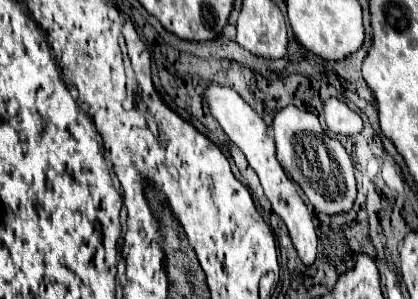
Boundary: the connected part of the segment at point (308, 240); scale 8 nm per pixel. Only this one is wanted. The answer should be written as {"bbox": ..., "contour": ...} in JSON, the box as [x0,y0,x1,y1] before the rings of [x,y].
{"bbox":[201,83,317,265],"contour":[[[211,83],[211,85],[207,85],[203,89],[201,99],[203,99],[203,103],[207,103],[209,113],[219,121],[221,129],[243,151],[243,155],[247,157],[251,169],[257,173],[257,177],[259,177],[259,181],[263,185],[263,191],[265,191],[265,195],[267,195],[267,199],[269,199],[269,203],[273,207],[273,211],[287,225],[289,237],[291,237],[291,241],[293,241],[293,245],[297,249],[299,259],[305,265],[313,265],[313,261],[317,257],[317,235],[315,235],[313,219],[311,219],[311,213],[305,207],[303,199],[299,197],[295,183],[285,175],[283,167],[279,165],[279,161],[275,157],[275,141],[273,141],[273,137],[269,137],[265,121],[241,99],[241,95],[237,91],[233,91],[229,87],[221,87],[221,85]]]}

